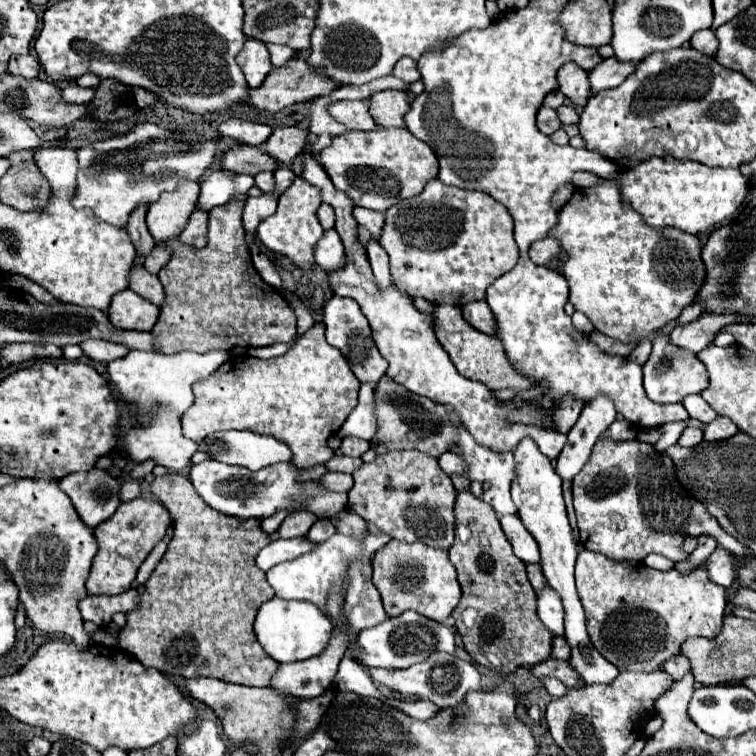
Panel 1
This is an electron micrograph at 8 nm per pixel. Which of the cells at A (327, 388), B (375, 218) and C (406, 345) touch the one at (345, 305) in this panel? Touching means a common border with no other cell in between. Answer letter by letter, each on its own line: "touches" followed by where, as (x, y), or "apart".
A: touches (341, 354)
B: apart
C: touches (369, 326)

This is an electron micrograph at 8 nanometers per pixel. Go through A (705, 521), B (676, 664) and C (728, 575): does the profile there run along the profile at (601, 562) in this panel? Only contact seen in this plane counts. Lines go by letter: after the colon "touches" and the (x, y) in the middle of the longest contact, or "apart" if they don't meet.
A: touches (607, 557)
B: touches (669, 657)
C: touches (712, 581)

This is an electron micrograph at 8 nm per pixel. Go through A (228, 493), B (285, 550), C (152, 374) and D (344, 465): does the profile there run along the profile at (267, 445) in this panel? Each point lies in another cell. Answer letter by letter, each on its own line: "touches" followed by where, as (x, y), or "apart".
A: touches (240, 465)
B: apart
C: touches (193, 453)
D: apart

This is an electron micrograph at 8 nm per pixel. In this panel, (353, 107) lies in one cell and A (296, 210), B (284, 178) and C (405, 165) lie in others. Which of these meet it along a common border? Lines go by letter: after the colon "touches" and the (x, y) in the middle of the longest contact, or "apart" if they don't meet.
A: apart
B: apart
C: touches (363, 130)

